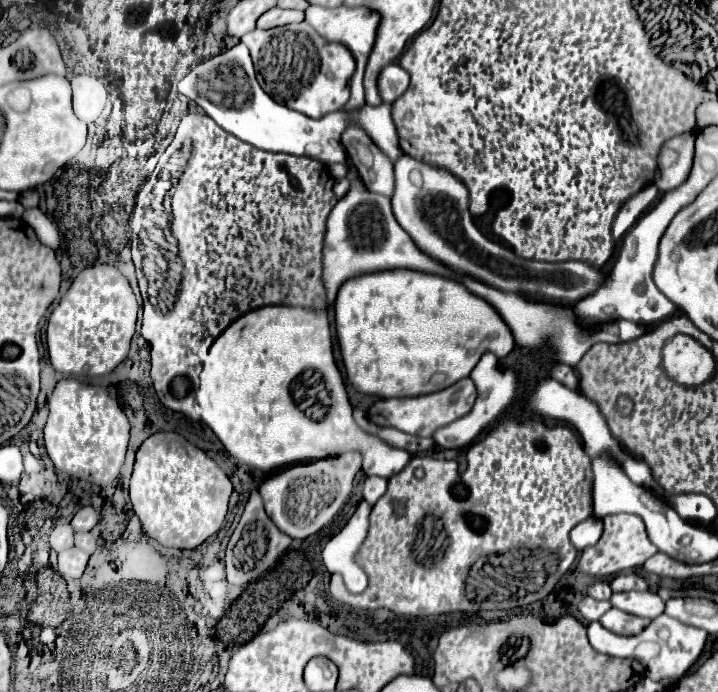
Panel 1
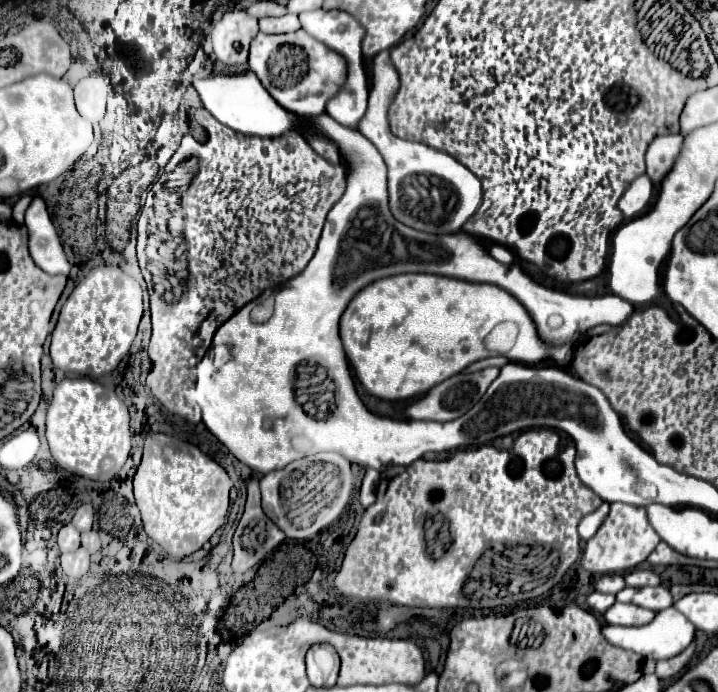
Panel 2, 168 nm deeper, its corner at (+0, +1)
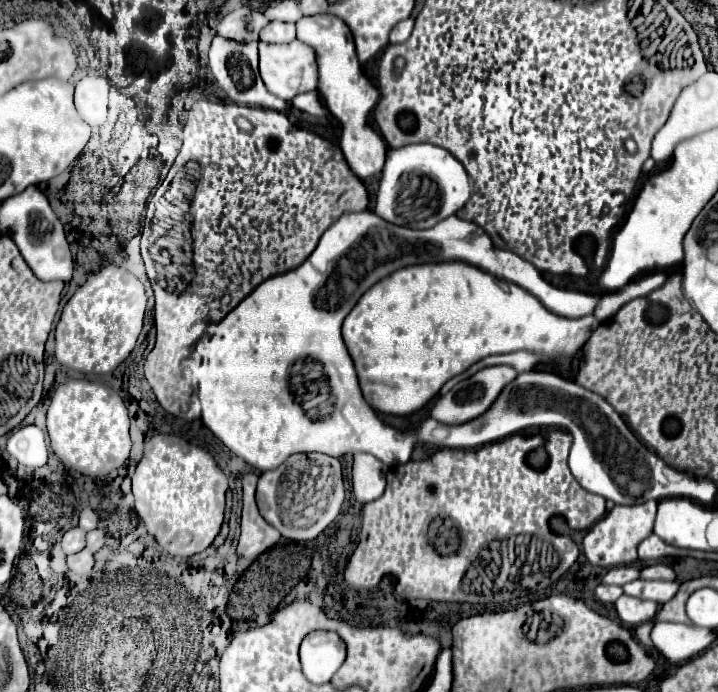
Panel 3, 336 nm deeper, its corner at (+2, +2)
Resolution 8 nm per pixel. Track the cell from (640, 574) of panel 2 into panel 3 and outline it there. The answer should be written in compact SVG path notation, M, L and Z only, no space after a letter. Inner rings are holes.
M654 564L654 566L642 568L640 578L642 580L674 580L676 572L666 564Z

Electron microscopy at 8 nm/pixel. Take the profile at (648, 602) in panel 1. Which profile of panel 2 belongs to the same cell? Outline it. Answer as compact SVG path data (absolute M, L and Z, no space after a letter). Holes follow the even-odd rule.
M658 585L658 587L642 587L642 589L624 587L622 591L618 591L616 599L620 603L632 603L632 605L650 609L654 613L658 613L658 611L662 611L662 609L672 605L672 595L662 585Z

